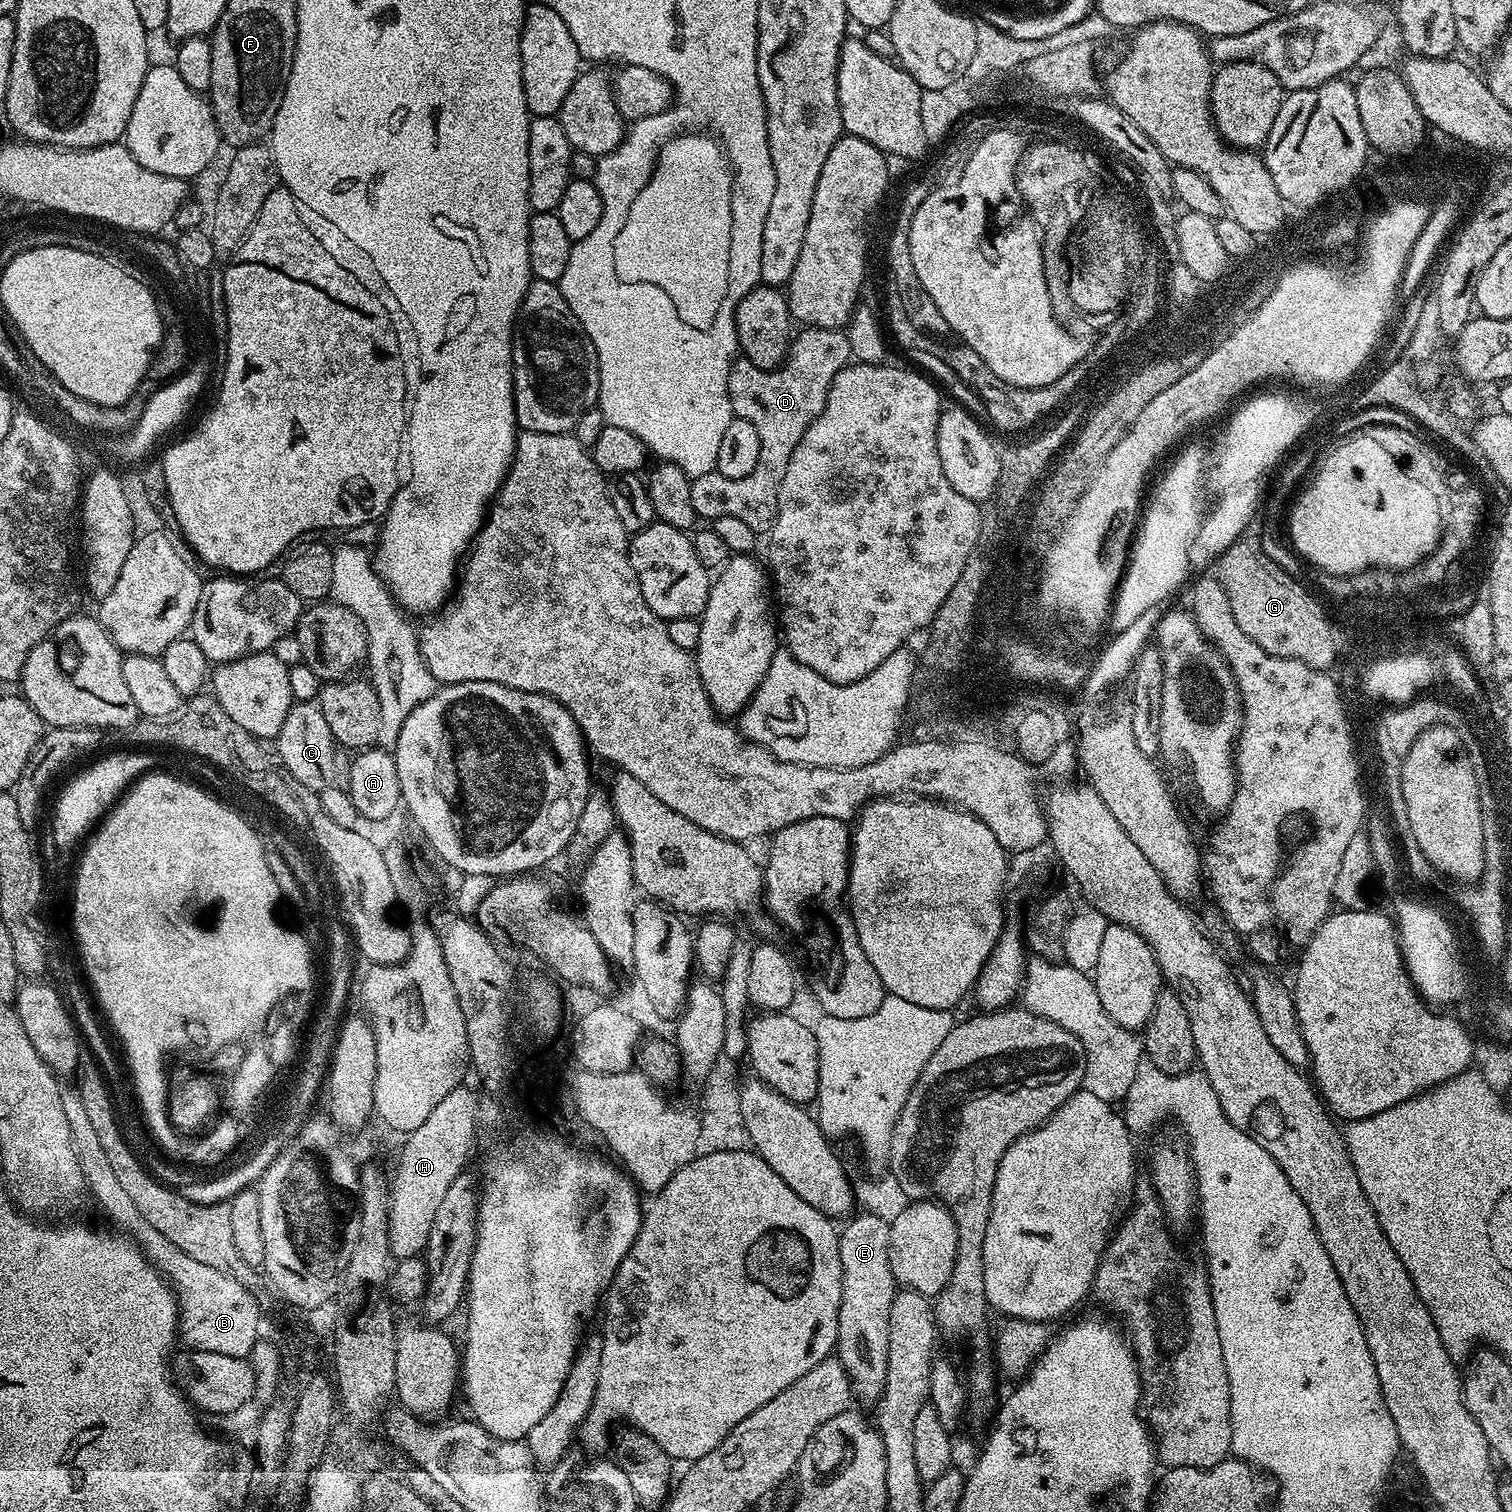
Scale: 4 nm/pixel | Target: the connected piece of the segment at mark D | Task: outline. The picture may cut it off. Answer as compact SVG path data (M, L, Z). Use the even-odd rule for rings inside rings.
M810 328L795 333L794 339L779 368L767 369L754 366L751 360L737 358L732 362L728 375L728 393L732 403L732 414L737 420L751 422L754 430L758 430L758 438L762 438L762 454L758 466L746 478L726 478L719 474L709 474L702 482L693 483L690 490L690 502L694 502L694 510L701 521L711 522L718 518L738 518L746 522L757 534L771 533L778 510L778 490L782 490L782 478L786 478L786 466L790 456L798 446L802 434L822 414L826 406L826 398L830 394L830 386L839 372L848 367L852 360L852 351L847 335L838 328Z

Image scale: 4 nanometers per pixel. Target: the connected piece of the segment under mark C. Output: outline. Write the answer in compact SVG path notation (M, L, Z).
M296 702L282 722L282 730L274 738L276 752L284 763L284 768L297 780L300 788L319 790L327 788L336 779L334 774L334 754L338 745L326 726L324 711L316 702Z

